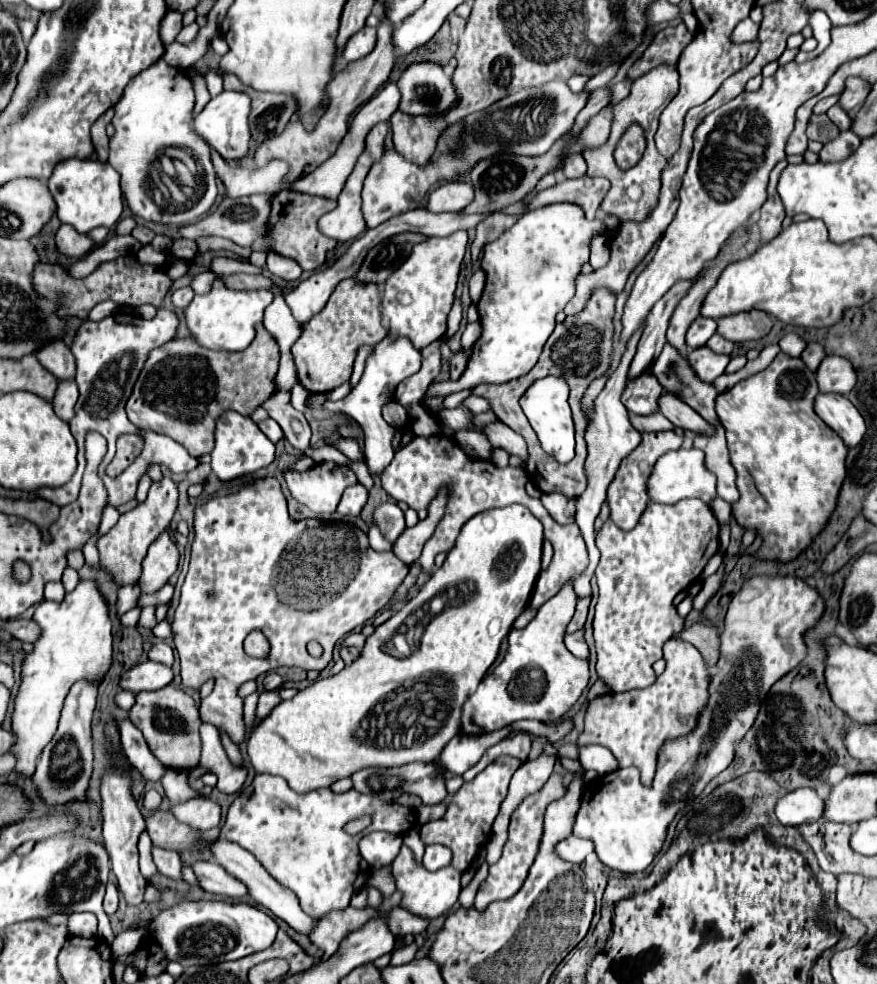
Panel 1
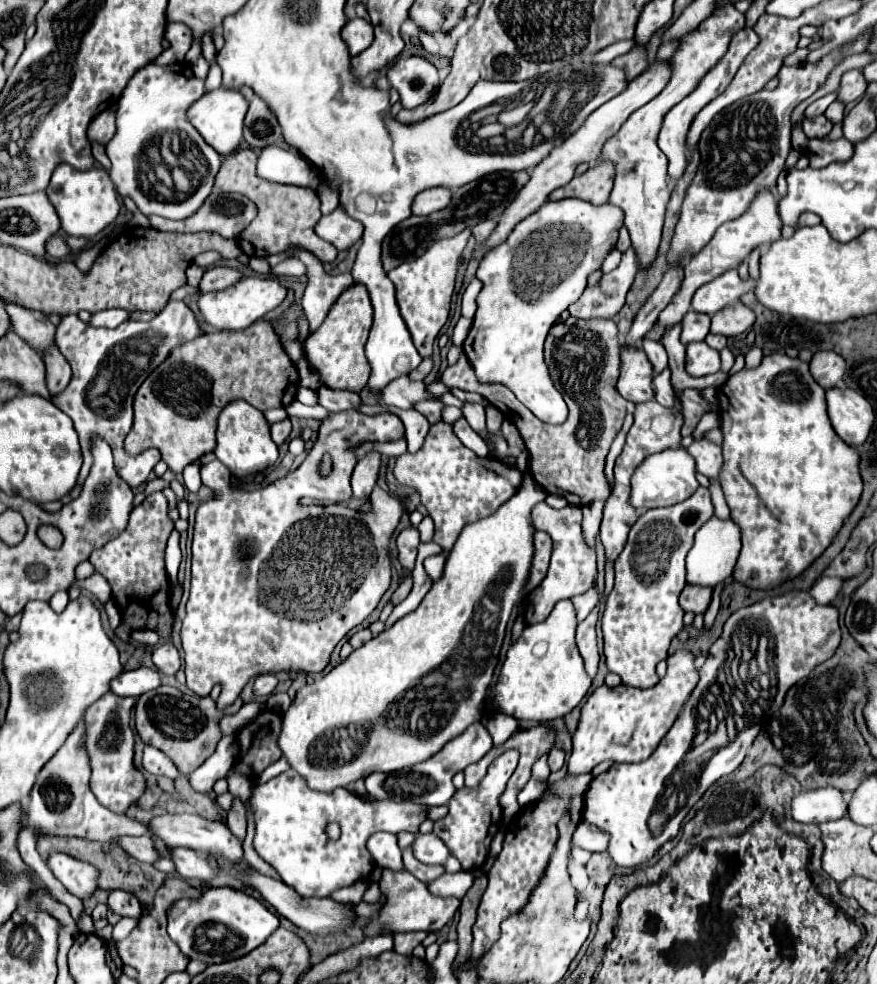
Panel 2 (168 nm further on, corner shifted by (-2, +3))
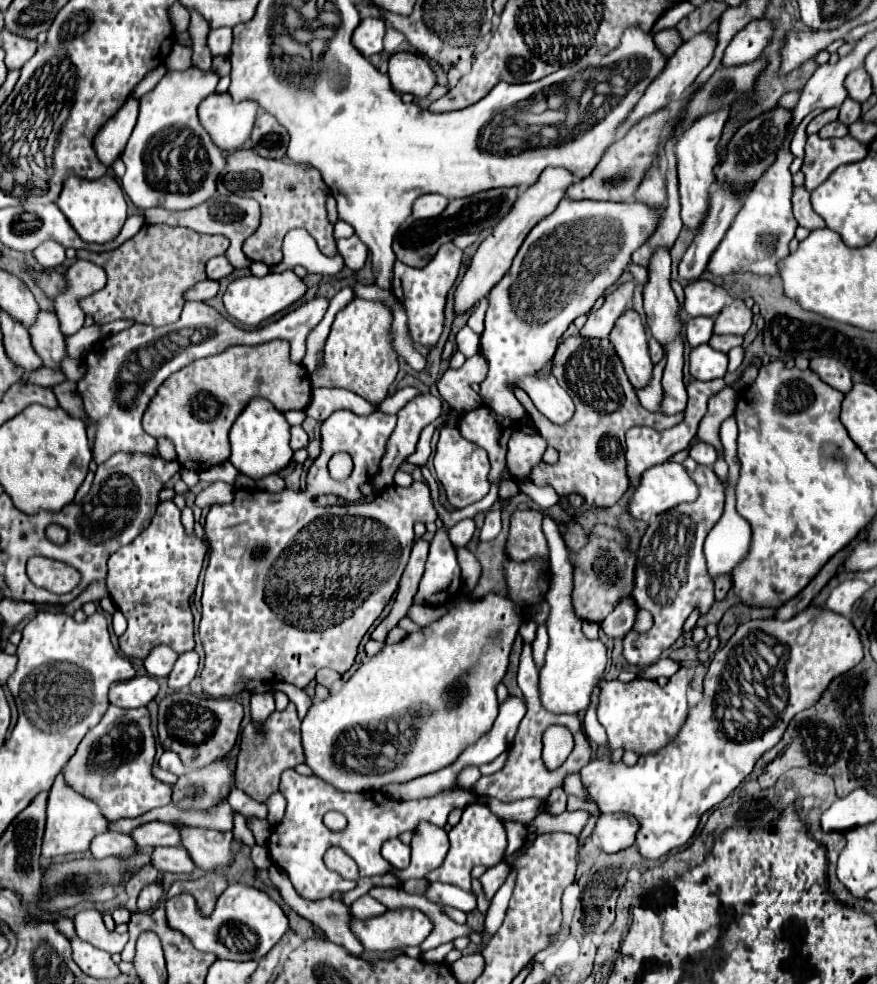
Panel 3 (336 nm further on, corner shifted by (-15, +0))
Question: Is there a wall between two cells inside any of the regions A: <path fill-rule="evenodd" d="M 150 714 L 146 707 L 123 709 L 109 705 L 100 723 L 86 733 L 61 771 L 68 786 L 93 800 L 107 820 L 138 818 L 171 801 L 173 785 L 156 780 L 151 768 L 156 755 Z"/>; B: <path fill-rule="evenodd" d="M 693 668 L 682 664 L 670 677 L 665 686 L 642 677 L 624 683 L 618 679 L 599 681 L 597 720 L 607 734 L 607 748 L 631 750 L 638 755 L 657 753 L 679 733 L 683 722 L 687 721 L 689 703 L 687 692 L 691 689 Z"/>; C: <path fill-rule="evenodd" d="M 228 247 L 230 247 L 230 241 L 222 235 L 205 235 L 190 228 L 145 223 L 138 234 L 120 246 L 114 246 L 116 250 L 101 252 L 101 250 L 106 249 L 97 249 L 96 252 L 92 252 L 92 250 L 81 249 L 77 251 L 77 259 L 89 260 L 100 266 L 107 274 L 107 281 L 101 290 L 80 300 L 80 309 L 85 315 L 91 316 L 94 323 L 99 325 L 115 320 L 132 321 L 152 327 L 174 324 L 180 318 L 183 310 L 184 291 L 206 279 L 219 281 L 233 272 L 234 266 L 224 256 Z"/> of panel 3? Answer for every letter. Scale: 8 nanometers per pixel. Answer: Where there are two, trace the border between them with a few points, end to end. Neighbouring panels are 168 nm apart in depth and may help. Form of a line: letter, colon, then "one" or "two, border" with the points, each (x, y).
A: one
B: one
C: two, border (223, 255), (213, 256), (205, 264), (207, 278)

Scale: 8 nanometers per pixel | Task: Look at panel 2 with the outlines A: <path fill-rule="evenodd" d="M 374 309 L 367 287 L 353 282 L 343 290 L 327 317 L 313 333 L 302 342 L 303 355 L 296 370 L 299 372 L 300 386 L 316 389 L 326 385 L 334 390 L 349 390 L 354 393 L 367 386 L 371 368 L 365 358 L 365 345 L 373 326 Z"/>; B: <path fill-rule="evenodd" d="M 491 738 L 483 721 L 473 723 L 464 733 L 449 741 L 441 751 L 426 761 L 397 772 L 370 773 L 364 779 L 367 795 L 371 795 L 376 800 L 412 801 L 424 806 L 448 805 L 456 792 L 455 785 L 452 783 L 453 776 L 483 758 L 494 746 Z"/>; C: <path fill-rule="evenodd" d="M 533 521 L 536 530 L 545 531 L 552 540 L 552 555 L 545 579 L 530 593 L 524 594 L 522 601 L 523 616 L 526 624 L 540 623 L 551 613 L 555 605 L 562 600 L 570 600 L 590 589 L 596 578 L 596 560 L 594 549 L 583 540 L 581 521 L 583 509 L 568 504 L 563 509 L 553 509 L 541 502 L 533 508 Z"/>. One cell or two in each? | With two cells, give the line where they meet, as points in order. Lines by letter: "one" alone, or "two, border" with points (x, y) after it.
A: two, border (303, 354), (308, 364), (318, 374), (319, 380), (322, 383)
B: one
C: one

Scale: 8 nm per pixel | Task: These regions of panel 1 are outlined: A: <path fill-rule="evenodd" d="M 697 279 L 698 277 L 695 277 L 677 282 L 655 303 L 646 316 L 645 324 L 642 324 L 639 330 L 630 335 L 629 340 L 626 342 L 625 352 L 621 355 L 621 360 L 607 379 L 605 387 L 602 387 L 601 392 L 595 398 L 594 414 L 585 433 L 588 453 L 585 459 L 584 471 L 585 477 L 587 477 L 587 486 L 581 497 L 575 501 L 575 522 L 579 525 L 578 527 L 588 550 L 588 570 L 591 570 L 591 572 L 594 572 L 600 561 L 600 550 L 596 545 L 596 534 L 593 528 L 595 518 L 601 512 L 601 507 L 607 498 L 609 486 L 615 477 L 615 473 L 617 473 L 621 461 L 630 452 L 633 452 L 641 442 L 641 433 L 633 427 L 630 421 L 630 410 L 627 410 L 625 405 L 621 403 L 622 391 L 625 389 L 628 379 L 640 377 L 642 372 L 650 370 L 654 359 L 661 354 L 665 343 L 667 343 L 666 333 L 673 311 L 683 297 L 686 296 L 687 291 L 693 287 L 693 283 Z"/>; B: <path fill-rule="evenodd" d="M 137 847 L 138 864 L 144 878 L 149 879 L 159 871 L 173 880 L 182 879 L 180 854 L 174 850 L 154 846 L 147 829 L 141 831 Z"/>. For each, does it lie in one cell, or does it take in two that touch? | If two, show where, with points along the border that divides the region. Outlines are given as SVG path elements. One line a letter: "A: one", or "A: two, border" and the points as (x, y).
A: two, border (644, 324), (628, 368), (628, 378)
B: two, border (153, 845), (150, 848), (151, 858), (157, 871)

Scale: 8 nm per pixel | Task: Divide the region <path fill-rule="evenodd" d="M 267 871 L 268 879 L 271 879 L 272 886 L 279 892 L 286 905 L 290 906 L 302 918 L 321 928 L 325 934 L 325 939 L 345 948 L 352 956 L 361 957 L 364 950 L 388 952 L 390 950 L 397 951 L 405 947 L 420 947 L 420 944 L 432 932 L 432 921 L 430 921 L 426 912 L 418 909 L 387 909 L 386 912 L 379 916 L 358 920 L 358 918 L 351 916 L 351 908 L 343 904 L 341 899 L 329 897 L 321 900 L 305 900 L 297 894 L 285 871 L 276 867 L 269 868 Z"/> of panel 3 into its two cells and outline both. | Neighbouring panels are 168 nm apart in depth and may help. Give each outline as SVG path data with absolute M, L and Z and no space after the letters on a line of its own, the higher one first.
M276 867L269 868L267 871L268 879L271 879L272 886L279 892L279 895L287 906L290 906L290 908L299 914L299 916L302 916L302 918L309 920L313 925L321 928L325 934L325 939L333 942L333 944L337 944L337 946L345 948L352 956L362 956L365 948L351 931L351 908L343 904L341 899L329 897L321 900L305 900L297 894L285 871Z
M410 908L387 909L379 916L374 916L365 920L351 917L351 931L360 940L366 951L388 952L390 950L400 950L405 947L420 947L432 932L432 921L426 912Z

